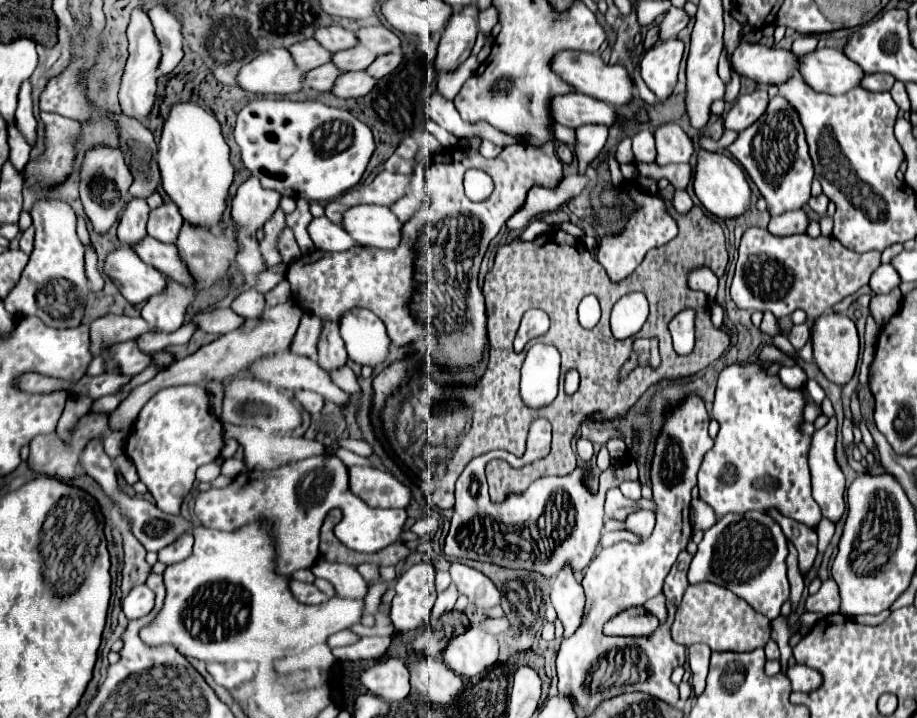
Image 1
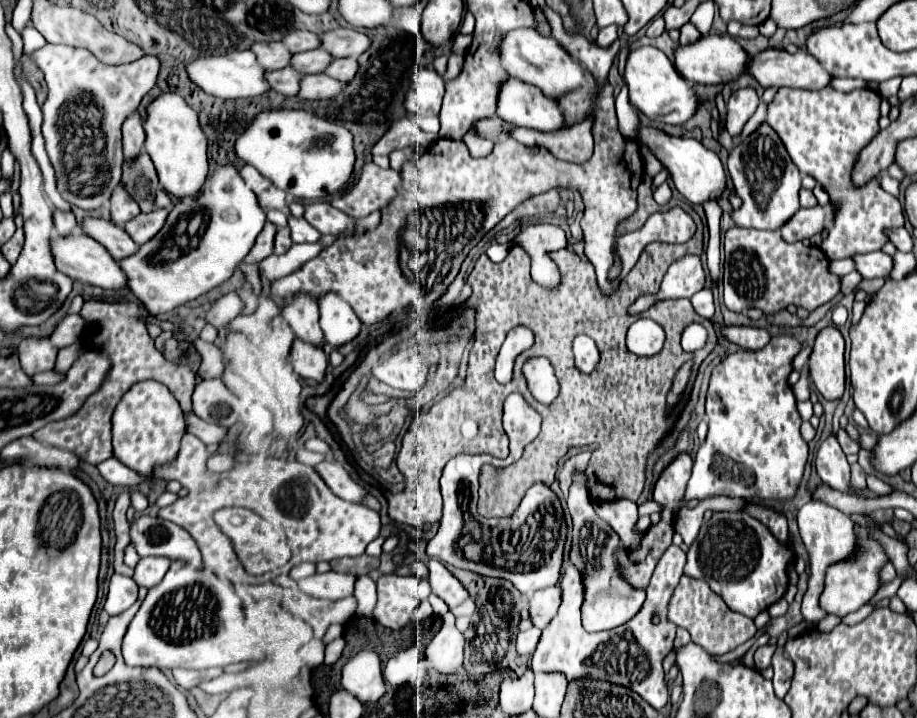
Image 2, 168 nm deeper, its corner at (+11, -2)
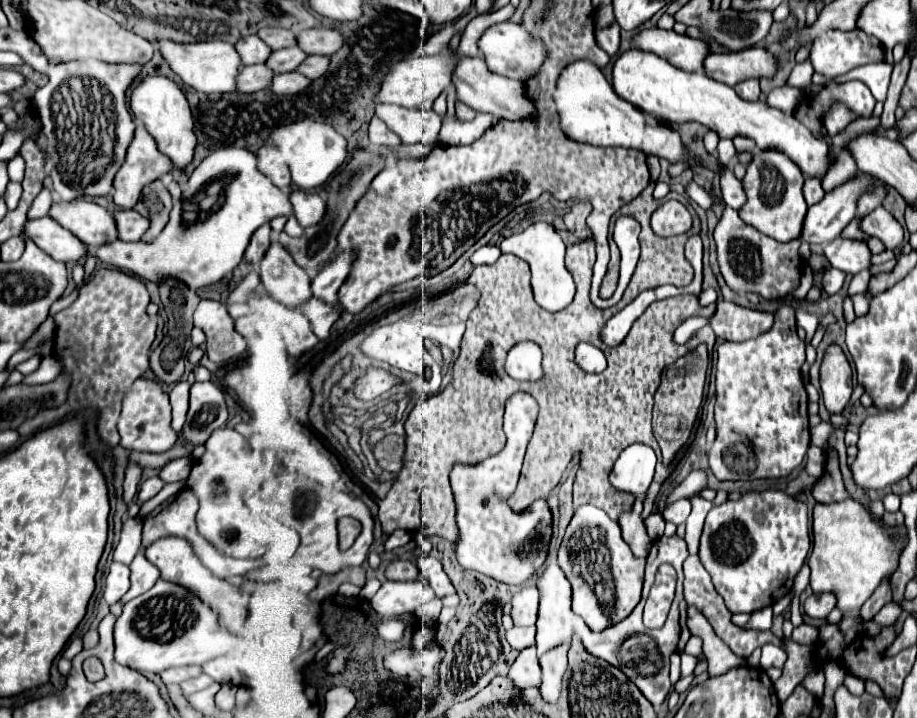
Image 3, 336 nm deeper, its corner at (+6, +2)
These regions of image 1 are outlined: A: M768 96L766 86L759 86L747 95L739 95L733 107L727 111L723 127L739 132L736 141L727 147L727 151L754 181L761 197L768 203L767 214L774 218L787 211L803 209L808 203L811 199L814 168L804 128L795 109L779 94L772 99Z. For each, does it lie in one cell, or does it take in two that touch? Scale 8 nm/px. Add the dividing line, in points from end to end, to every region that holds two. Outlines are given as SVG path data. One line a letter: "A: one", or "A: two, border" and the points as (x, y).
A: two, border (769, 99), (766, 108), (757, 119), (739, 132)

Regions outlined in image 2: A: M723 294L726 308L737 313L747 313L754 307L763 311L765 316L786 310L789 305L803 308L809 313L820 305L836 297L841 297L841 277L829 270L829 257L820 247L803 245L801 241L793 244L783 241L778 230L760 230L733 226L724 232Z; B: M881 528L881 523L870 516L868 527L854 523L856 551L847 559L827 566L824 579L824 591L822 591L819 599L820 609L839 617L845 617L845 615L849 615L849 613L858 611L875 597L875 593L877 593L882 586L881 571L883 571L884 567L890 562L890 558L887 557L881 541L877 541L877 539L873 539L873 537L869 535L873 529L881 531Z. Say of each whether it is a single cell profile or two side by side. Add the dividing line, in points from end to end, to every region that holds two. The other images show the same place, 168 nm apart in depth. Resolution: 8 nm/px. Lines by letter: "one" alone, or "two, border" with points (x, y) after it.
A: one
B: one

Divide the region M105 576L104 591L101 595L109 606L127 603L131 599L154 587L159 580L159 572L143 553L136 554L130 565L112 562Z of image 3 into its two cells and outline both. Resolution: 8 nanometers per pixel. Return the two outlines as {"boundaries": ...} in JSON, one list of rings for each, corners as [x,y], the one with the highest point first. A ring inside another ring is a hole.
{"boundaries":[[[[143,553],[136,554],[134,560],[129,565],[130,568],[130,588],[119,599],[120,603],[127,603],[131,599],[142,595],[142,593],[154,587],[159,580],[159,572],[154,564],[150,563]]],[[[112,562],[105,576],[104,591],[101,595],[109,606],[118,603],[130,588],[130,568],[122,562]]]]}

